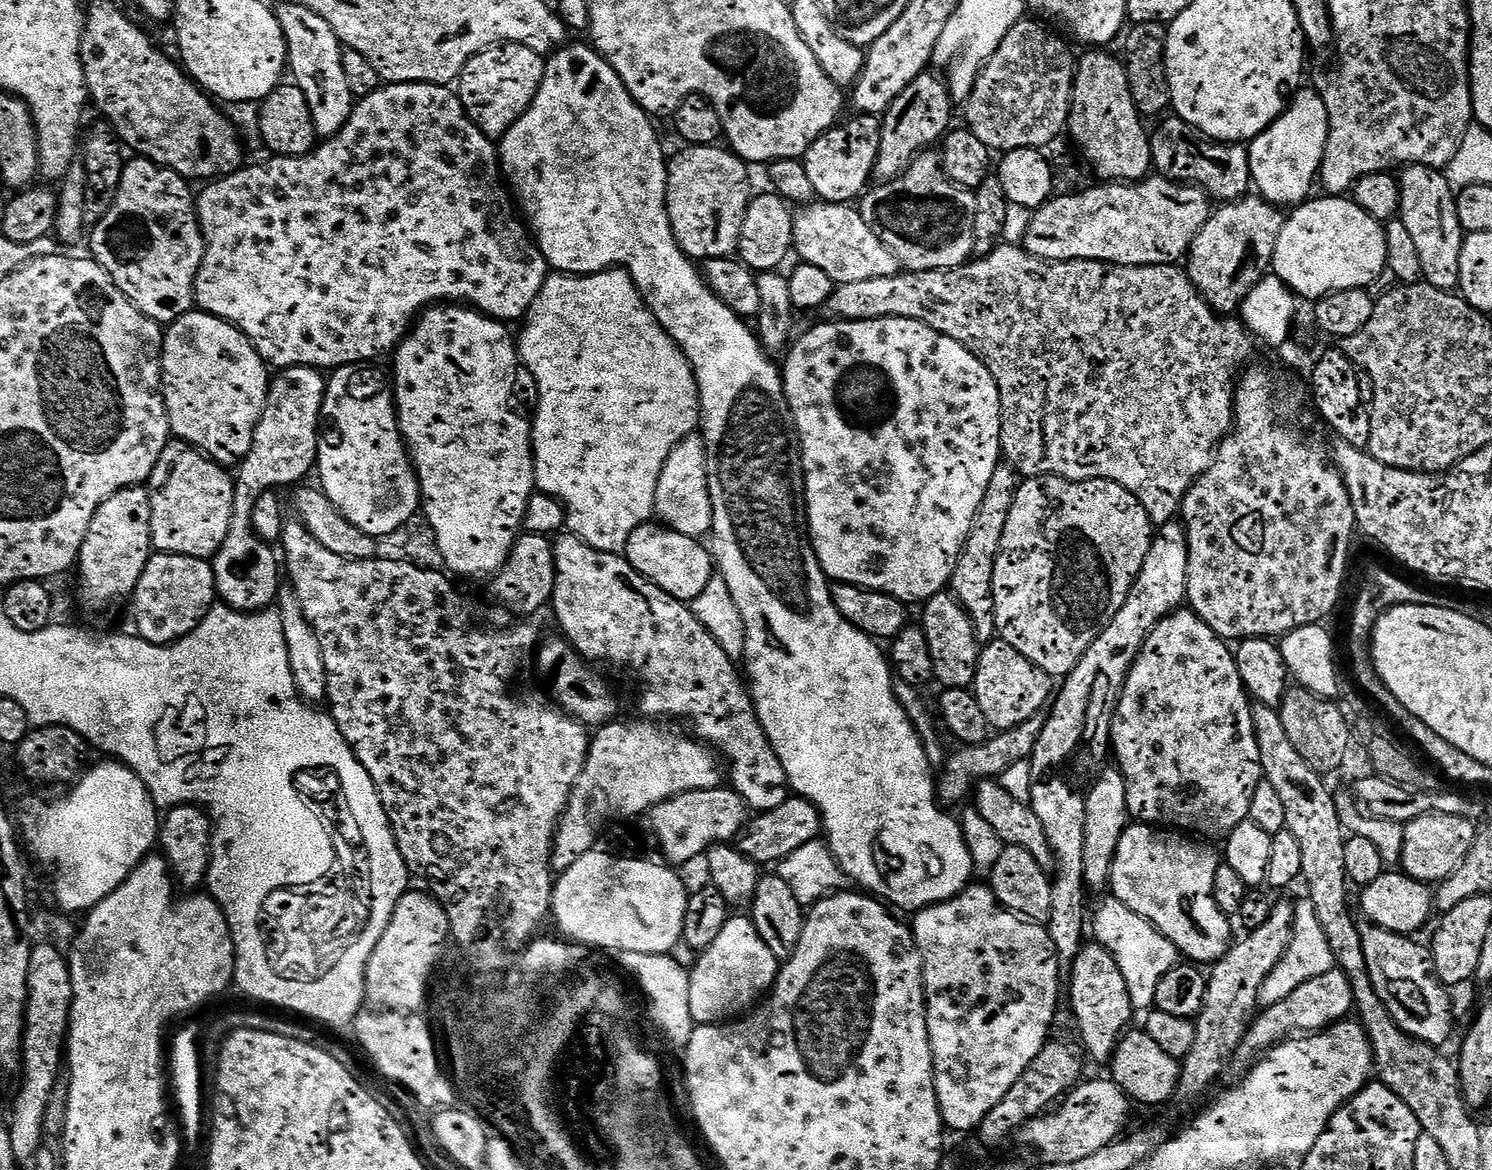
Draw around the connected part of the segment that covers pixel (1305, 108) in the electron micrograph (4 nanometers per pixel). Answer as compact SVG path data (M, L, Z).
M1304 86L1287 101L1284 112L1268 129L1258 134L1247 145L1250 174L1255 191L1269 204L1277 206L1295 206L1304 203L1313 195L1312 183L1317 183L1320 174L1320 164L1324 161L1324 151L1328 141L1328 115L1315 87Z

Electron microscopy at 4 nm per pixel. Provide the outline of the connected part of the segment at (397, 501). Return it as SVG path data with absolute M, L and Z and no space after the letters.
M347 364L345 368L335 369L335 371L333 371L331 375L327 377L326 387L324 389L324 405L322 406L322 410L320 411L320 441L318 442L318 446L316 447L316 449L314 449L314 464L315 467L318 469L318 476L320 472L320 482L318 482L319 487L324 492L326 498L328 498L330 502L333 503L333 506L337 509L337 511L339 511L341 515L343 515L345 519L347 519L350 523L356 526L358 530L364 532L368 536L377 538L382 535L389 535L392 531L398 530L398 528L406 523L410 517L417 515L417 513L421 511L422 501L420 499L420 479L416 476L416 470L412 466L412 457L408 455L408 450L404 446L404 438L400 435L400 425L396 419L396 406L394 403L393 385L390 383L389 377L387 380L387 378L384 377L378 369L372 367L376 366L365 366L364 364Z

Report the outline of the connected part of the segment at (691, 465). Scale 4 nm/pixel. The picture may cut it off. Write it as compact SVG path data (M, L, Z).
M693 434L678 442L662 466L656 491L655 519L663 527L673 528L678 534L704 538L712 531L712 495L708 489L708 455L704 453L704 442Z

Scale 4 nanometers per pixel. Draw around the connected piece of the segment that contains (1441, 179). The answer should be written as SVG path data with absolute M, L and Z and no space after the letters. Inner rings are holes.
M1410 164L1399 173L1398 179L1400 181L1398 219L1404 223L1406 231L1416 243L1422 262L1423 283L1447 292L1459 289L1458 265L1462 259L1462 242L1466 233L1458 222L1456 192L1448 185L1447 175L1438 168Z

